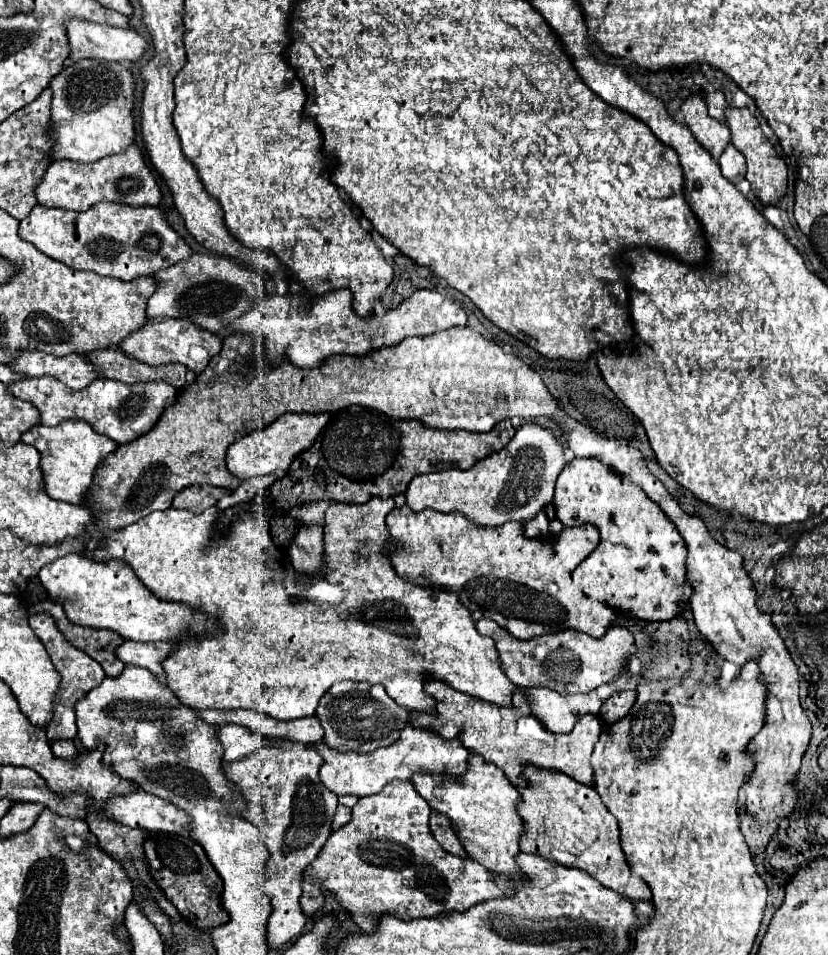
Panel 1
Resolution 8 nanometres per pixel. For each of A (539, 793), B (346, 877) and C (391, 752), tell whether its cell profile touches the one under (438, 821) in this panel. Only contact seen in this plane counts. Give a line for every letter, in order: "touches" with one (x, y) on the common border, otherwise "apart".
A: apart
B: touches (439, 842)
C: apart

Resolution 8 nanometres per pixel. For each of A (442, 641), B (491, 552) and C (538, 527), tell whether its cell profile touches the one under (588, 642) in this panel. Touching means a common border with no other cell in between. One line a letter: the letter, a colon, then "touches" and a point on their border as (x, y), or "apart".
A: touches (498, 654)
B: touches (548, 633)
C: apart

